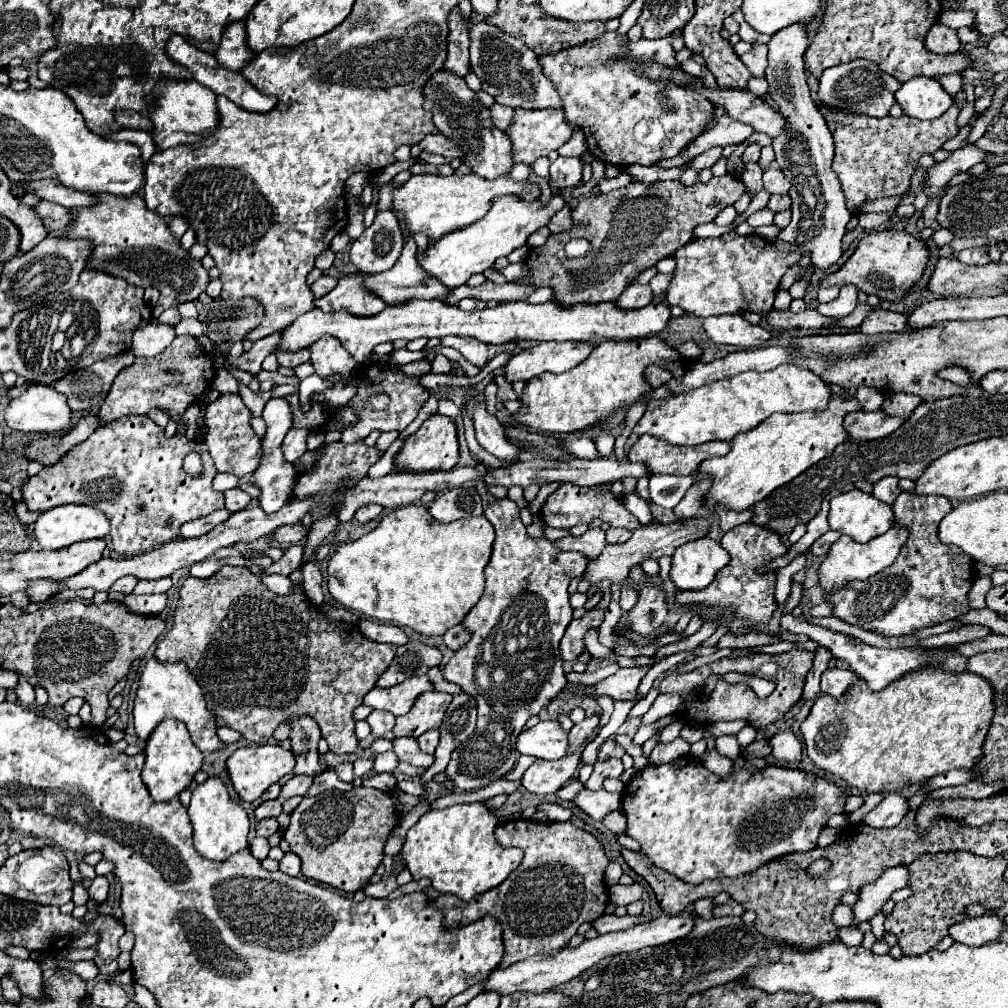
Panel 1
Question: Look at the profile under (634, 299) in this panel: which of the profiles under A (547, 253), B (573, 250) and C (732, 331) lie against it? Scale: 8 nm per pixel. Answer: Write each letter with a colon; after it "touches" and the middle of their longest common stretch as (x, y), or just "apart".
A: touches (623, 290)
B: apart
C: apart

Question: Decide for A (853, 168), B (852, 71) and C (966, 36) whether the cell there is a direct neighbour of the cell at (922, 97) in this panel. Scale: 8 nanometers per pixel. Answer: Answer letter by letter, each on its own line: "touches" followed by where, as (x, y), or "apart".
A: touches (928, 119)
B: touches (895, 92)
C: apart

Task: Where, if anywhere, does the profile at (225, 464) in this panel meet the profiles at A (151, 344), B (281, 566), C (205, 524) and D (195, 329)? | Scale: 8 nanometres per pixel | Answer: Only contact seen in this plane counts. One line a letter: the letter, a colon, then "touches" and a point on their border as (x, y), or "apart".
A: apart
B: apart
C: apart
D: apart

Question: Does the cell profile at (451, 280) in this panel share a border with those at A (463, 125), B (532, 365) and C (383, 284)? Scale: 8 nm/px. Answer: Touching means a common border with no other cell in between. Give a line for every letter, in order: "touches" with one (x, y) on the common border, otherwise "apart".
A: apart
B: apart
C: touches (427, 274)

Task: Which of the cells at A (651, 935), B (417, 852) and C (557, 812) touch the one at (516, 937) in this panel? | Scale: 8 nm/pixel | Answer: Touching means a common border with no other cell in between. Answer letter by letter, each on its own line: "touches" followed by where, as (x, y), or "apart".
A: touches (533, 955)
B: touches (503, 880)
C: touches (558, 821)

